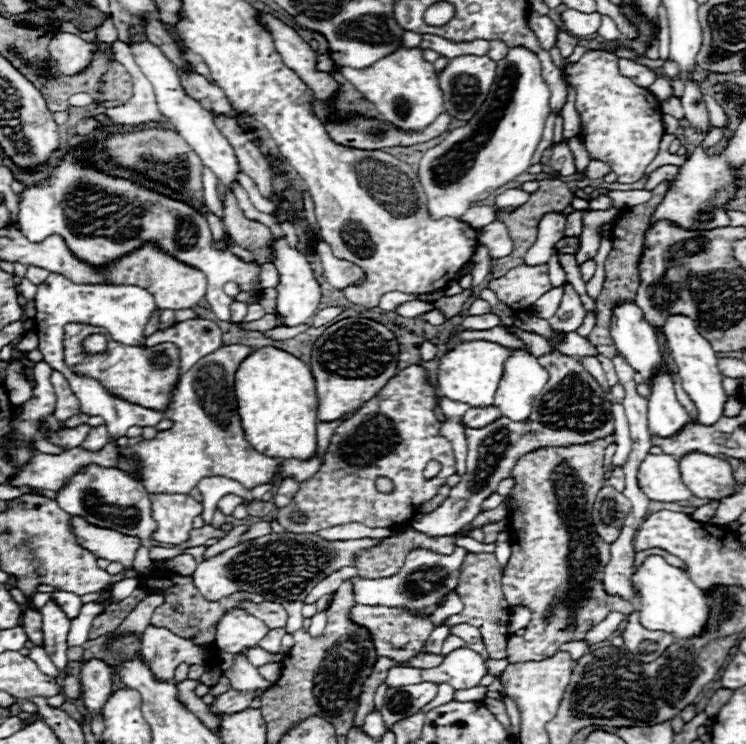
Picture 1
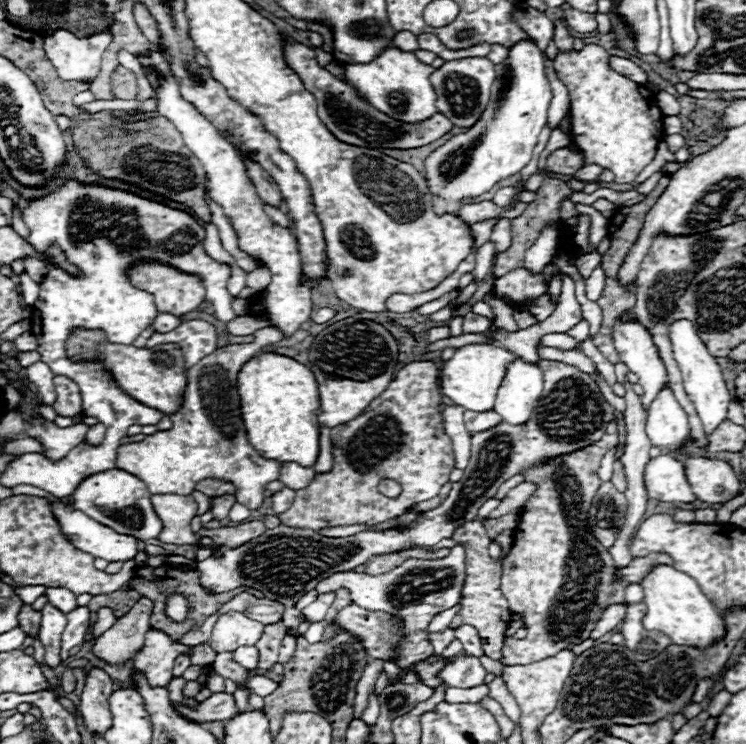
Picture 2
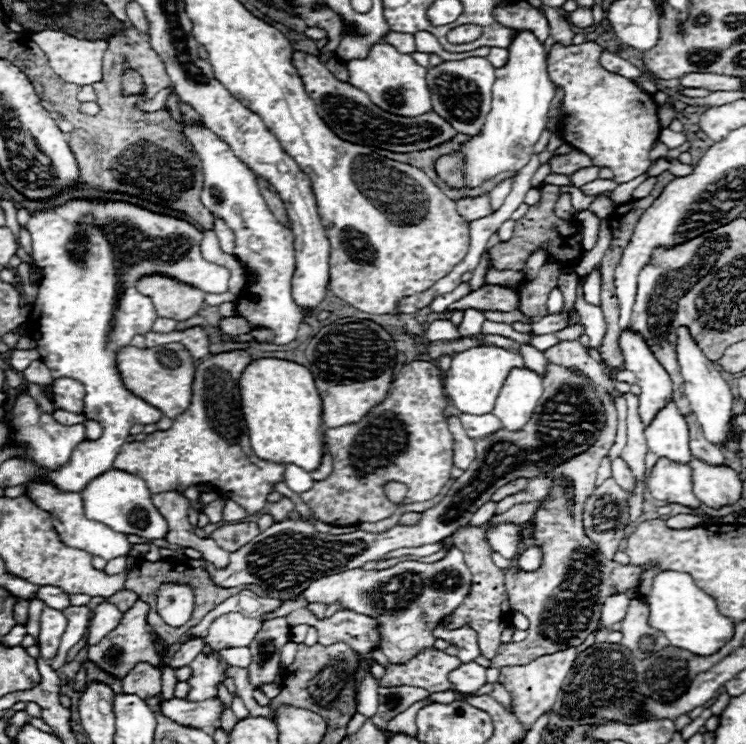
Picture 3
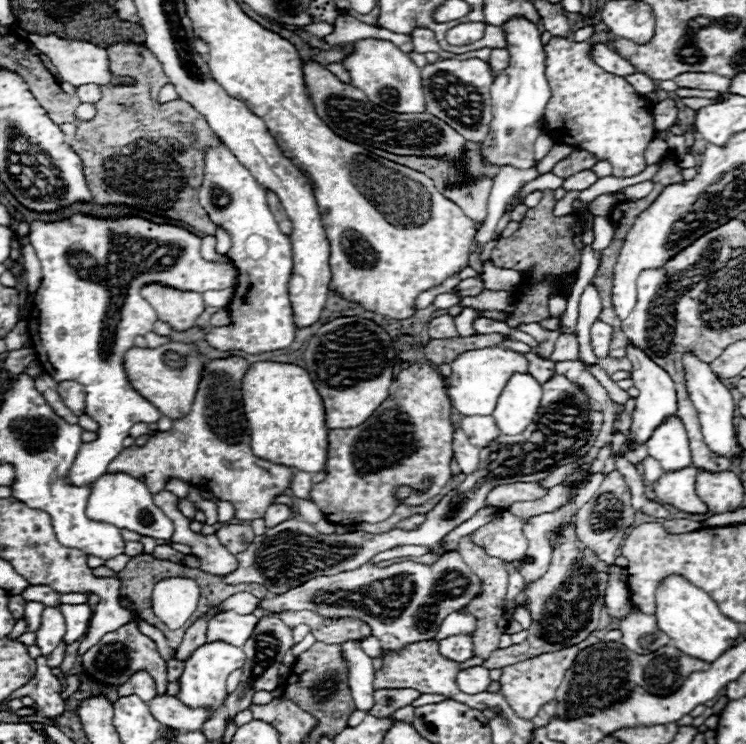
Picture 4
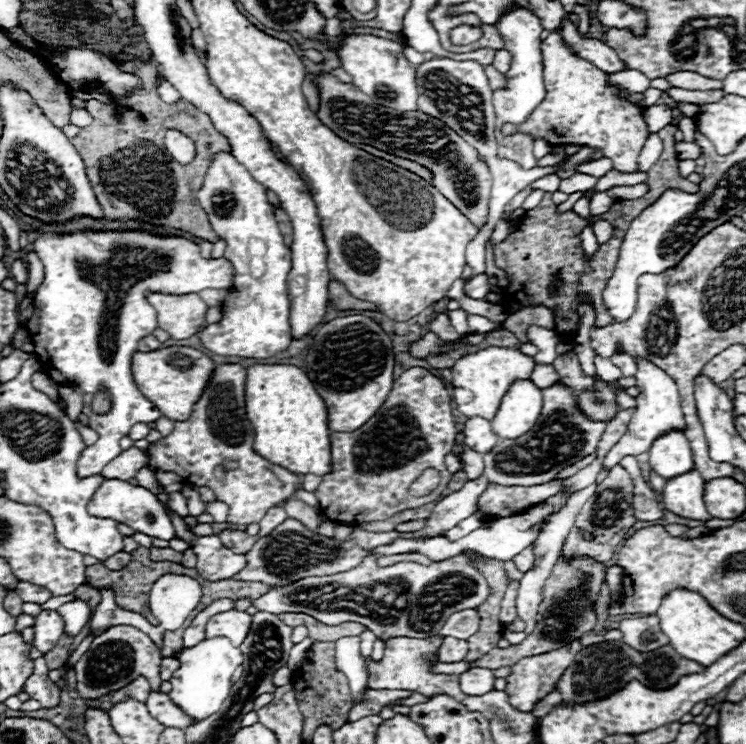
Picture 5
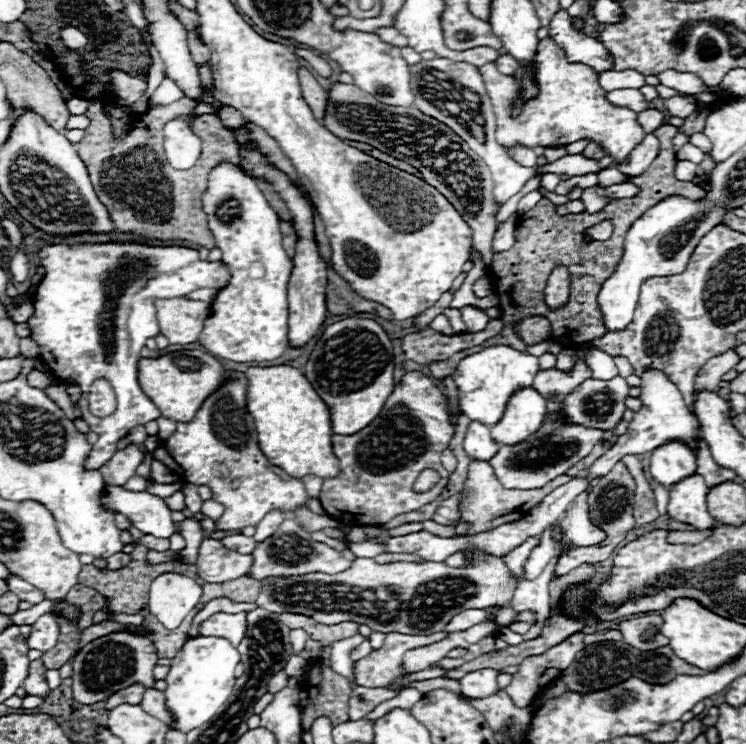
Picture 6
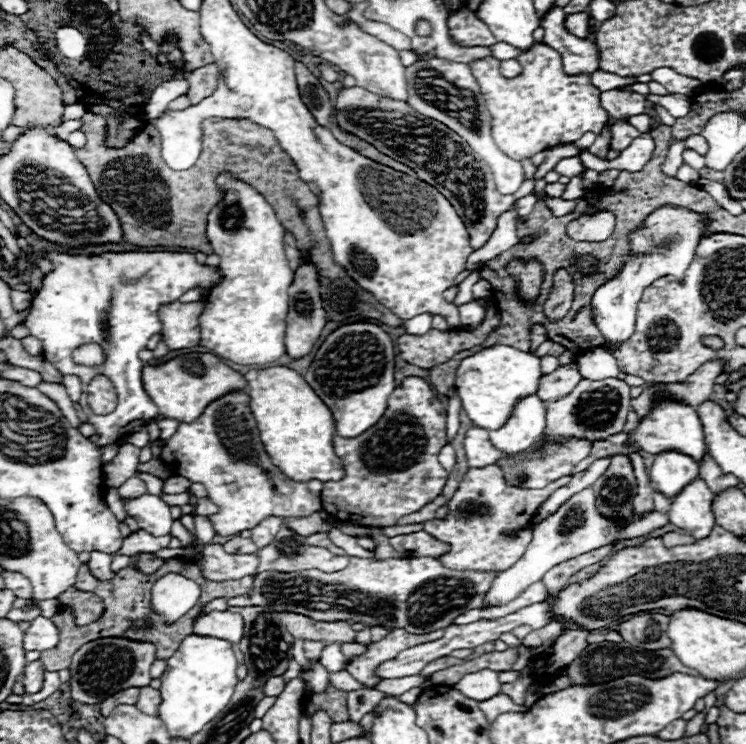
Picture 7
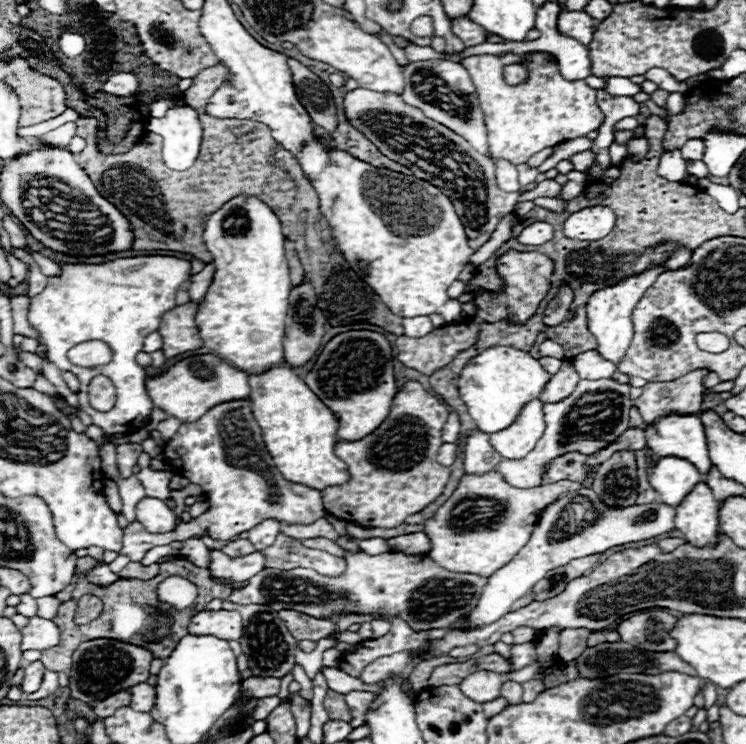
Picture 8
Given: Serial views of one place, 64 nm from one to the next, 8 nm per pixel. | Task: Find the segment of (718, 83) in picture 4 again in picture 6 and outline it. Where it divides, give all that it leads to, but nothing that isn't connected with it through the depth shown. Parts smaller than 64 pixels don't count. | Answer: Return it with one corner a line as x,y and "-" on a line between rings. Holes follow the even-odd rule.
668,70
668,72
660,72
658,74
658,80
660,84
664,86
670,86
678,92
686,92
686,94
698,94
698,92
704,92
708,86
700,80
700,76
696,74
690,74
690,72
676,72
676,70

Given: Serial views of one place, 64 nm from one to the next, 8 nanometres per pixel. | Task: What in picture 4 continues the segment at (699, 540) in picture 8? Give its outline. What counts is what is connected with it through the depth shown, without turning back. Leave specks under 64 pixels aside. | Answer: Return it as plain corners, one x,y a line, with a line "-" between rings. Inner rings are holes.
688,466
676,472
662,472
662,476
654,482
654,496
662,504
670,504
678,510
690,514
704,514
708,508
694,492
696,484
696,468

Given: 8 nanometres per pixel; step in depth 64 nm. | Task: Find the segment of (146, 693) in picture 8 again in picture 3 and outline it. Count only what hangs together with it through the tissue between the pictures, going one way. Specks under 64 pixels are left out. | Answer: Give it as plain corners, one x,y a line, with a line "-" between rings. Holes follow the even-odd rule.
220,698
204,700
204,702
188,702
188,700
166,700
162,704
162,714
170,716
170,720
178,724
186,724
190,728
204,728
220,724
224,712
224,702

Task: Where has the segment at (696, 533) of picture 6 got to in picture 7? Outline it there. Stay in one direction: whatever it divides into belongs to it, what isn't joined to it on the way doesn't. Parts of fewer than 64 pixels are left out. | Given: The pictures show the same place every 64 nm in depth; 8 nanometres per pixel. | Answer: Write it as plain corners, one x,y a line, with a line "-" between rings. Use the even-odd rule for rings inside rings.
669,532
662,537
662,541
667,548
671,548
679,545
693,544
696,539
687,534
681,534
677,532

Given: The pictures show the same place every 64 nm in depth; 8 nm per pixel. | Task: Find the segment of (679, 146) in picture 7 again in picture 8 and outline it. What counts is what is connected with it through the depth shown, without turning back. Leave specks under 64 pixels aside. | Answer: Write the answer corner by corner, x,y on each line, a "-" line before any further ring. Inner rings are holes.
672,150
672,152
666,152
660,160
660,166
658,166
658,174
666,180
678,180
678,182
686,182
686,162
680,154
680,150

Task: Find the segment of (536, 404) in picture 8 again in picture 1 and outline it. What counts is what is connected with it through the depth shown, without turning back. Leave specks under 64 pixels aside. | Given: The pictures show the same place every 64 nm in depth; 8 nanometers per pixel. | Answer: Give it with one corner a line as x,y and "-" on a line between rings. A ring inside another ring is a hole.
510,350
510,352
512,354
510,354
510,358
504,364
504,374
502,374
502,380
498,384
498,392
494,396
494,406
500,408
502,416
508,416
510,420
518,422
518,420
526,420
526,416
532,410
534,398
542,392
542,388
546,386
550,376
538,364
538,358
532,356
530,352
524,352
524,350

